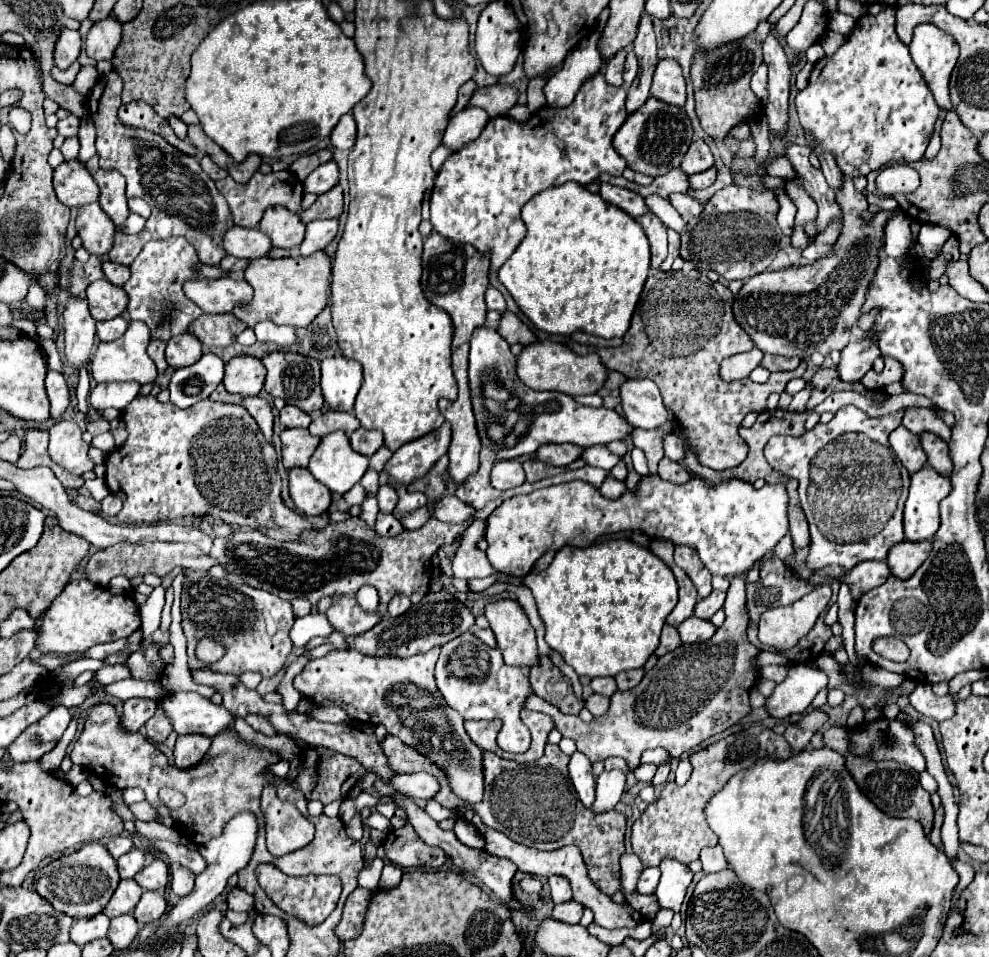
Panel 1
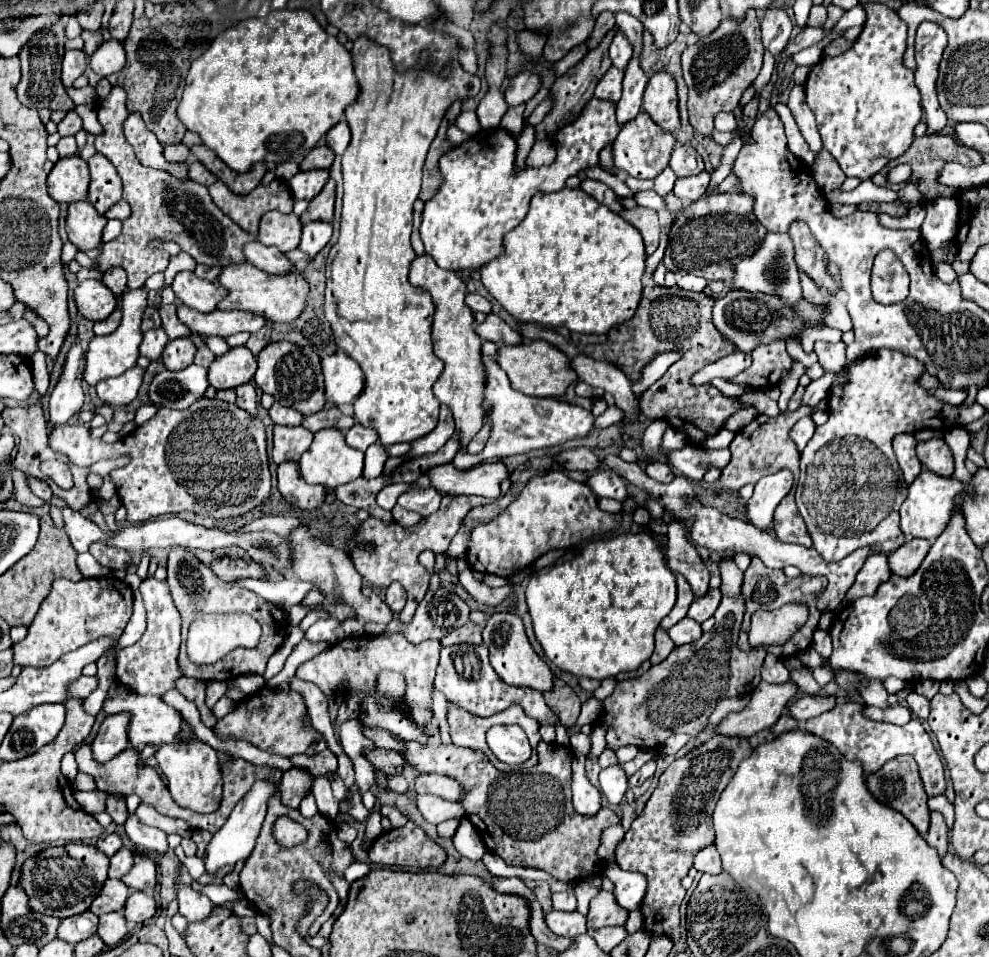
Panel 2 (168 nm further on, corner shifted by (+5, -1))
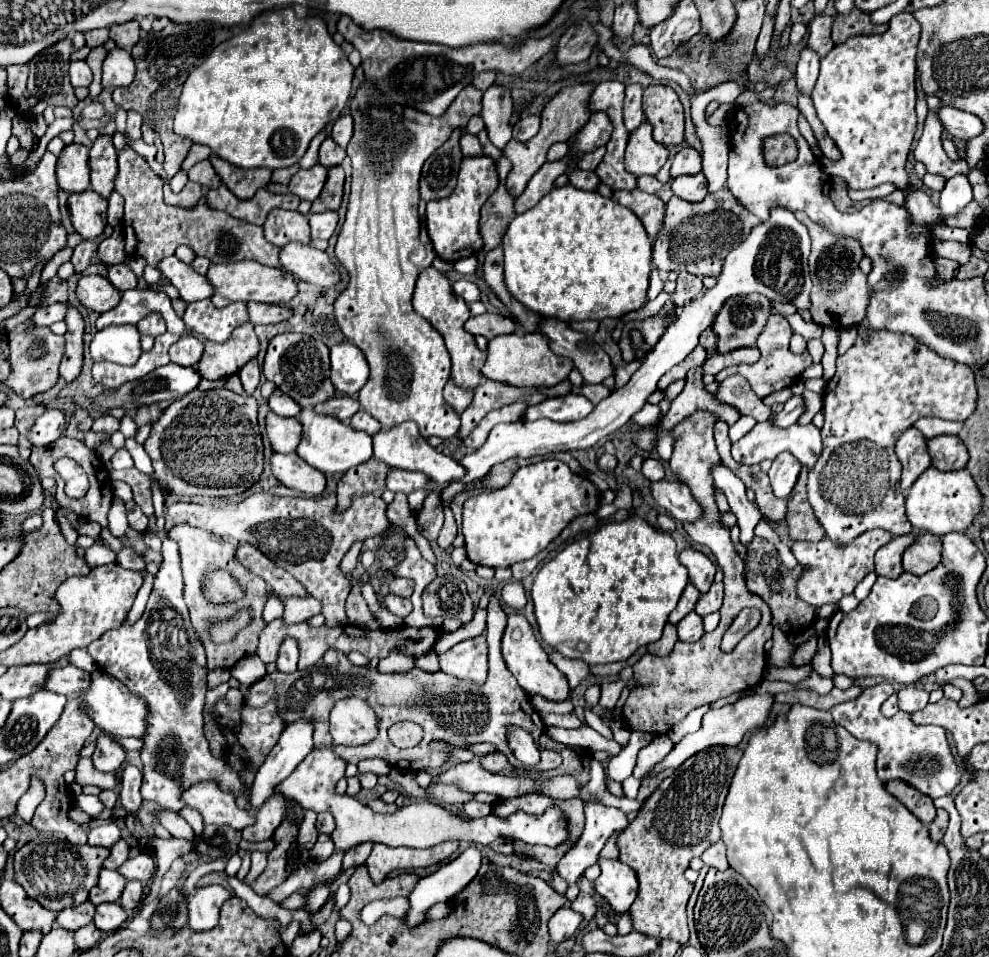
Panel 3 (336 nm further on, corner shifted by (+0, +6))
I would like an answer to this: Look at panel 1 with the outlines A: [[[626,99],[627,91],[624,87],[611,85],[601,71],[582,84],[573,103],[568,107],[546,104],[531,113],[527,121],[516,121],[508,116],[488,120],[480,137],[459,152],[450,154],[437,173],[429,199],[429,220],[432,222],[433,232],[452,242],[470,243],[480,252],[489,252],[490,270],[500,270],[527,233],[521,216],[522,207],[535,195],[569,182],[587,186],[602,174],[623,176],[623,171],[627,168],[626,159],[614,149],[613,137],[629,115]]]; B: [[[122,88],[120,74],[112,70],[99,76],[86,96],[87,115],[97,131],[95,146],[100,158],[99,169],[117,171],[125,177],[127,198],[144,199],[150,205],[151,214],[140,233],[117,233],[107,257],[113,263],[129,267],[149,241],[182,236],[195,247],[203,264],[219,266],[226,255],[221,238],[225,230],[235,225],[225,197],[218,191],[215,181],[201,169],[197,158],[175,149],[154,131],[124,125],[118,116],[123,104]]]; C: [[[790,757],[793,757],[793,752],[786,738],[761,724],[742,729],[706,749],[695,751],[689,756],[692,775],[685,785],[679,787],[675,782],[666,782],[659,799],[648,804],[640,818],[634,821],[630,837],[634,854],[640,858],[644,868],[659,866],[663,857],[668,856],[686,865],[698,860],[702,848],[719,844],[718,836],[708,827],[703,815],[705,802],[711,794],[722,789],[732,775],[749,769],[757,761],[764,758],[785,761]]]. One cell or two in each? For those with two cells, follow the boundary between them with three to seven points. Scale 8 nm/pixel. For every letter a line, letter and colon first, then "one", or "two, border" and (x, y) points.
A: one
B: one
C: one

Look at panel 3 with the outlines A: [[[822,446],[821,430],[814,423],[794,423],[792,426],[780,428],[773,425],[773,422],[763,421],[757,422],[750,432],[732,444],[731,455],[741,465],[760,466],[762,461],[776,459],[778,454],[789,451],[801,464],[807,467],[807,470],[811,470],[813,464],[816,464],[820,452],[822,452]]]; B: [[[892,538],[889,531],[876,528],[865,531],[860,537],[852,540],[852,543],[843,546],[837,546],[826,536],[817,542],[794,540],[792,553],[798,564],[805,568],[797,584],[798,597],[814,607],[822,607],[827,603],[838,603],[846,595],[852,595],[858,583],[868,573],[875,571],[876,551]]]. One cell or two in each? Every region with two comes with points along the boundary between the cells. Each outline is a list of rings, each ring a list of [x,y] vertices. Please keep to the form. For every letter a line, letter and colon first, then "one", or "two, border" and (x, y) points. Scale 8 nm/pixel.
A: one
B: one

